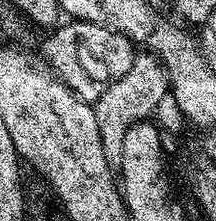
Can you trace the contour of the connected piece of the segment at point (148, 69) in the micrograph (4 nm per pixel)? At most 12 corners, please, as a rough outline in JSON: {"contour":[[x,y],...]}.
{"contour":[[140,52],[93,103],[108,158],[168,96],[159,57]]}

